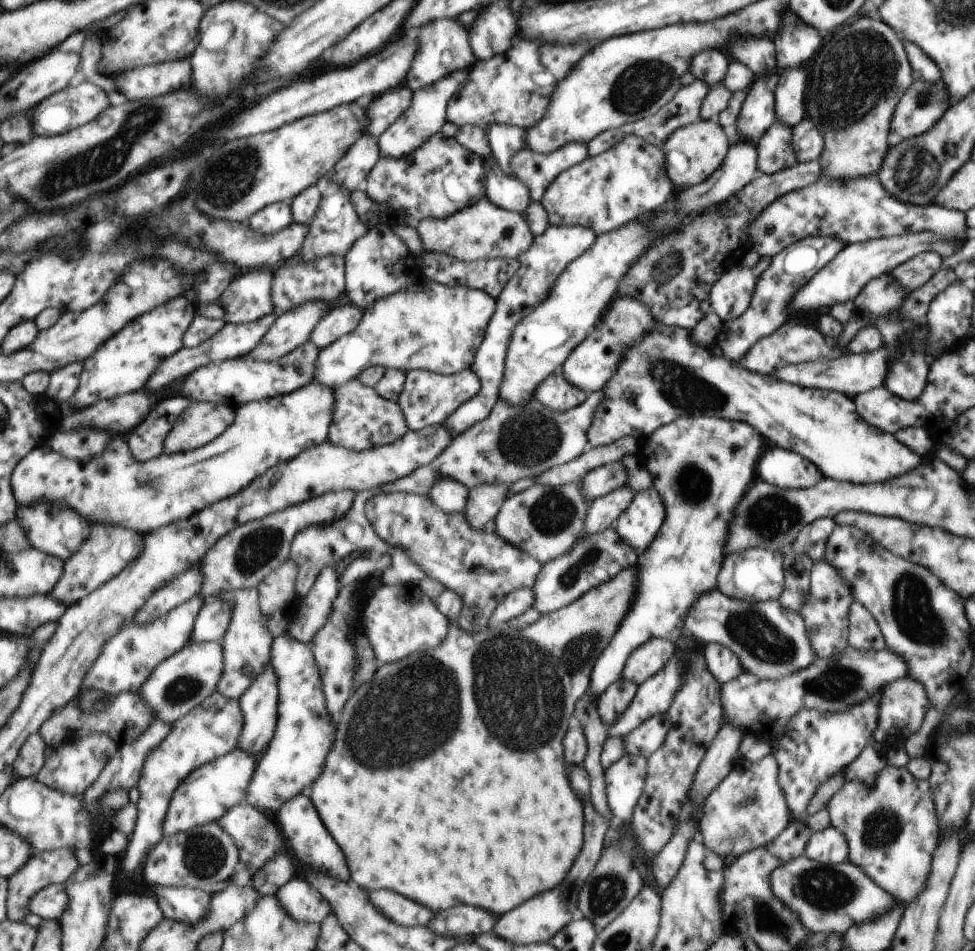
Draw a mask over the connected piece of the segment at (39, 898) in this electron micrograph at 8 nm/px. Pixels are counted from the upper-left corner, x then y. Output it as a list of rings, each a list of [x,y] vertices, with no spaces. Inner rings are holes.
[[[51,885],[44,891],[36,894],[31,901],[31,914],[42,917],[43,920],[61,921],[70,903],[67,886]]]

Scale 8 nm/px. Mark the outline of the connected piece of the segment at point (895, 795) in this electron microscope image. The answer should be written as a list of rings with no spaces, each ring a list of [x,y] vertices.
[[[887,765],[880,773],[876,783],[872,787],[868,787],[866,783],[859,781],[848,781],[848,786],[844,786],[844,790],[840,790],[840,794],[836,794],[836,798],[832,798],[828,802],[827,810],[830,815],[831,826],[842,831],[846,836],[846,841],[849,844],[849,862],[854,863],[855,866],[862,868],[867,876],[884,891],[888,892],[894,899],[900,900],[906,904],[914,901],[926,889],[926,884],[930,880],[932,870],[933,855],[937,850],[940,838],[940,826],[938,812],[935,810],[934,802],[934,789],[930,789],[929,780],[917,780],[908,772],[906,767],[895,768],[894,766]]]

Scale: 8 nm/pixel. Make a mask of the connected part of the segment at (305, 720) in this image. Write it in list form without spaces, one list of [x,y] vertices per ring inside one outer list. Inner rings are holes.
[[[290,633],[284,637],[276,637],[273,664],[280,676],[279,684],[282,694],[279,729],[266,754],[260,757],[259,770],[256,772],[248,796],[249,803],[262,811],[271,809],[281,811],[289,801],[309,793],[314,782],[326,769],[324,768],[327,764],[326,758],[336,742],[336,726],[330,720],[332,716],[328,711],[323,677],[312,644],[297,640]]]

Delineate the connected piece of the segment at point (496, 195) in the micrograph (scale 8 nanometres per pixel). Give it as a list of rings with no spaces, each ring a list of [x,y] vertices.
[[[492,156],[482,162],[486,174],[486,197],[499,208],[523,215],[532,204],[528,188],[516,176],[504,173]]]

